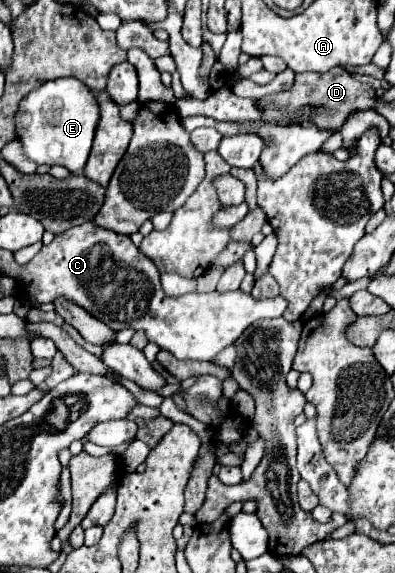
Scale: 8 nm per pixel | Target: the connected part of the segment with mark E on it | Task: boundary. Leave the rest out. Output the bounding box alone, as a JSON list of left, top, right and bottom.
[16,78,96,174]

